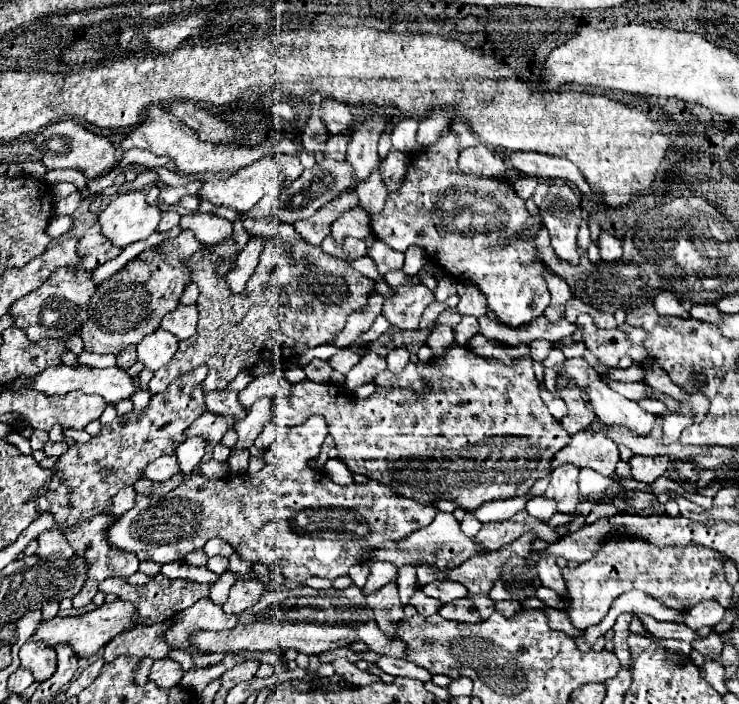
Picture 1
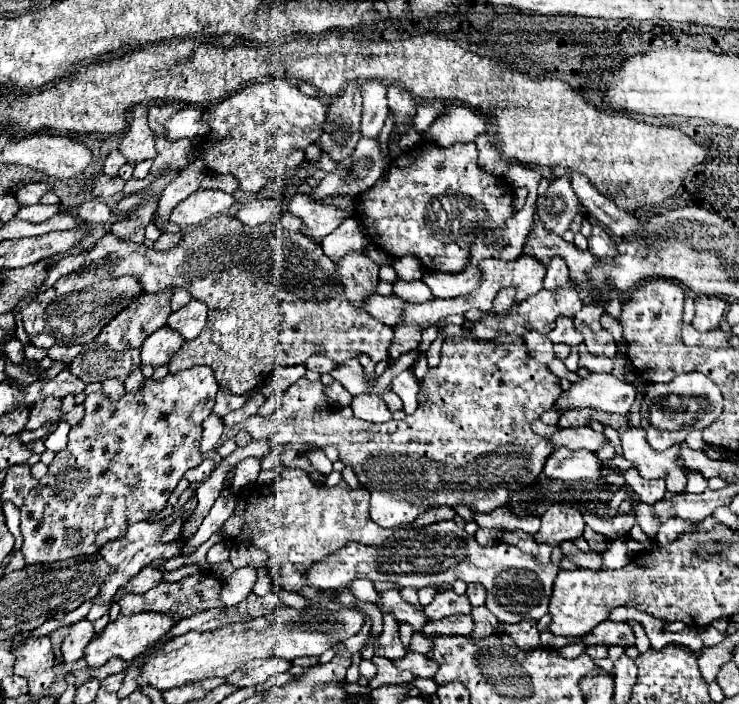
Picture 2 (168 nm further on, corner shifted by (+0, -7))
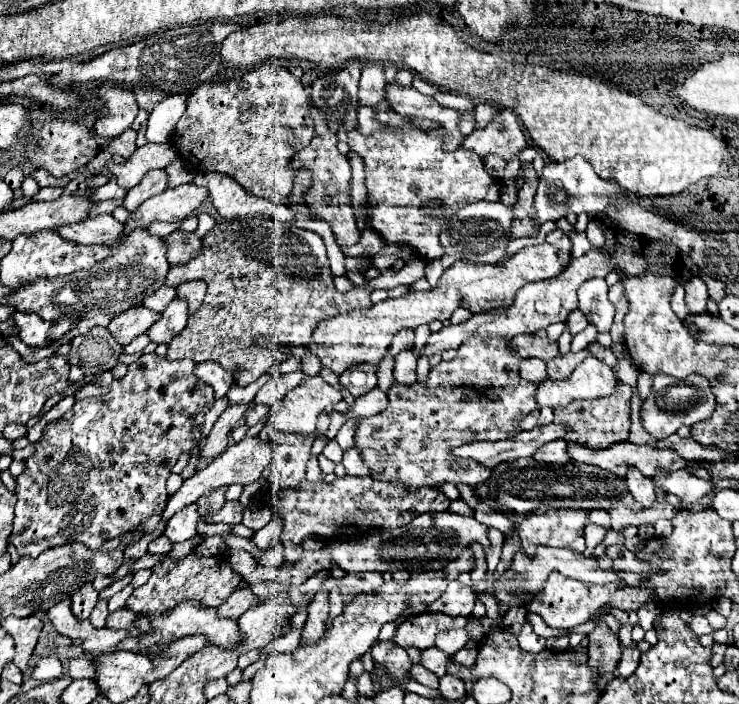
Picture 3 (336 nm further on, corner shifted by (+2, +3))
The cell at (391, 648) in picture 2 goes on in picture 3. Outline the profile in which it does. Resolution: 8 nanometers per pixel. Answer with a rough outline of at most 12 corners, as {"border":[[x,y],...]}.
{"border":[[392,640],[370,650],[374,664],[386,676],[404,684],[410,680],[412,660]]}

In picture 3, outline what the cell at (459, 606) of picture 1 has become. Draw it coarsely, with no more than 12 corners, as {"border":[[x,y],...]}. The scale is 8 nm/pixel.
{"border":[[420,614],[404,620],[394,644],[400,648],[434,648],[438,632],[464,628],[466,618]]}

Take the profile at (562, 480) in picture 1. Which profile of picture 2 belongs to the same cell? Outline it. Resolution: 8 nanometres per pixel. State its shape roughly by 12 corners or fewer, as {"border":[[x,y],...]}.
{"border":[[552,502],[534,538],[548,546],[584,532],[578,502]]}

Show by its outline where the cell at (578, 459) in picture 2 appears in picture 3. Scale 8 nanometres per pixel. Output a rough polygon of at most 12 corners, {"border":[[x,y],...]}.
{"border":[[552,440],[534,452],[534,460],[566,464],[566,442]]}

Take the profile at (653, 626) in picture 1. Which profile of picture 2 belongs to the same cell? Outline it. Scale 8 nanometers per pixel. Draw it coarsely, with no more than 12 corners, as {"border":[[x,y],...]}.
{"border":[[604,620],[586,646],[634,646],[634,630],[628,622]]}

